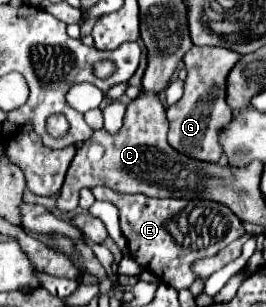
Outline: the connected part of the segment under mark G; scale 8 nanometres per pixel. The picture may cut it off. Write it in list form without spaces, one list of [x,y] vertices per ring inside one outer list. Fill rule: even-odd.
[[[192,47],[184,55],[184,65],[188,71],[188,77],[184,81],[184,95],[178,103],[168,107],[168,143],[180,153],[186,153],[192,159],[218,163],[222,157],[222,147],[218,145],[218,127],[230,119],[232,109],[226,105],[226,75],[230,73],[230,67],[240,59],[238,53],[226,51],[222,47]]]

